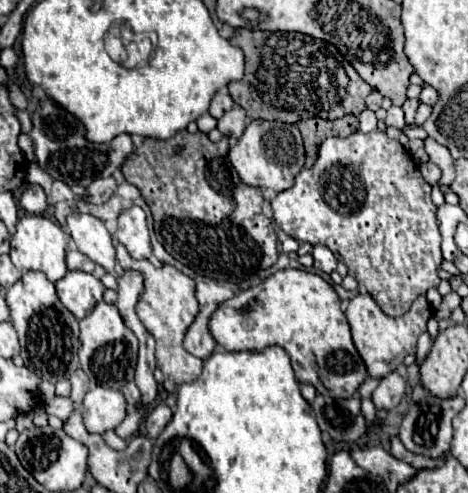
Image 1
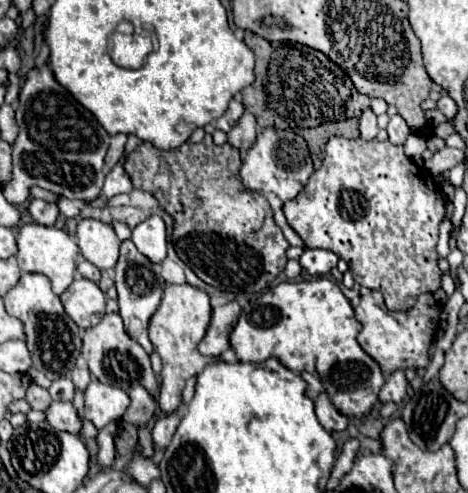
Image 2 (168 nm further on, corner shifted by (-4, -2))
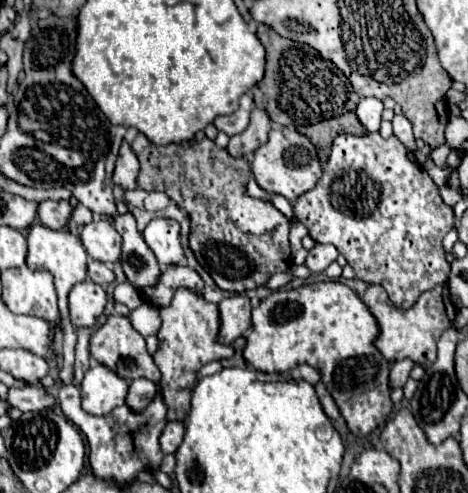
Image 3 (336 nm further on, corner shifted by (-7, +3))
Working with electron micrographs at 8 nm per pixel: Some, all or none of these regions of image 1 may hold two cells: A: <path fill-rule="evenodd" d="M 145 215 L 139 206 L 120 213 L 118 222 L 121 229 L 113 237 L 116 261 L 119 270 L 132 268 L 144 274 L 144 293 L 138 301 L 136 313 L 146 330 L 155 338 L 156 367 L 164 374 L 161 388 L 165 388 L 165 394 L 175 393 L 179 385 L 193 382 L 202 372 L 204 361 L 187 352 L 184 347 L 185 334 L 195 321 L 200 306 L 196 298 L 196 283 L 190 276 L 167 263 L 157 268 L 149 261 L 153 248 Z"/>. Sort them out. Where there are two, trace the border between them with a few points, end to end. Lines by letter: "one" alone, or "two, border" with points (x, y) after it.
A: two, border (115, 240), (135, 259), (148, 259)

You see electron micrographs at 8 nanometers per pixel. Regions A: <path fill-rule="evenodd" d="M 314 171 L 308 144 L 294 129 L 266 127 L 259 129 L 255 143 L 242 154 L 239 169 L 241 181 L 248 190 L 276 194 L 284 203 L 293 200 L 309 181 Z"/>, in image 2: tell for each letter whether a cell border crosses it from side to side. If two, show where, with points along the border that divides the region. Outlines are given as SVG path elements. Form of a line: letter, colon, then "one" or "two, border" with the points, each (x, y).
A: one

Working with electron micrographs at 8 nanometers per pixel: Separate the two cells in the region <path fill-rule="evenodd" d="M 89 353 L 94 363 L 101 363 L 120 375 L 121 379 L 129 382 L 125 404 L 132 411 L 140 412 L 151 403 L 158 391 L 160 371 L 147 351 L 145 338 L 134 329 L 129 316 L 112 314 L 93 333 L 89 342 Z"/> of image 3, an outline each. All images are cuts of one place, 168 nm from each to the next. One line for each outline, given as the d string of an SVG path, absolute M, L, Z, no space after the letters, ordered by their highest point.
M112 314L108 319L93 333L89 342L89 353L94 363L101 363L109 367L120 375L126 382L134 379L150 379L155 384L159 384L160 371L153 360L153 356L147 351L145 338L134 329L129 316Z
M134 379L134 381L129 382L125 404L132 411L143 411L148 403L151 403L152 398L155 398L157 391L158 385L150 381L150 379Z

